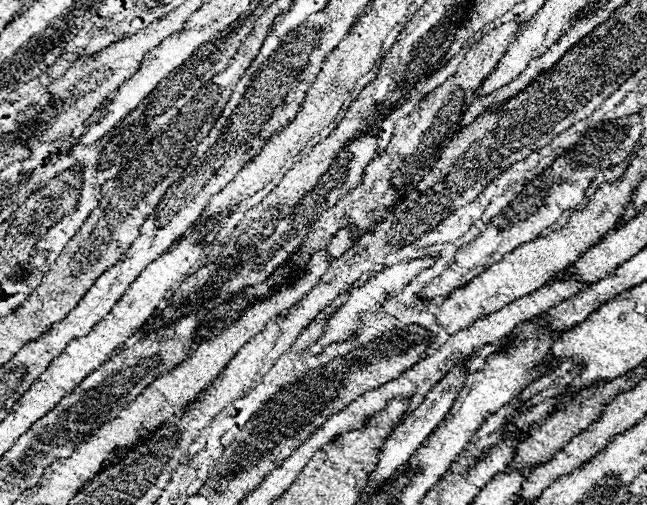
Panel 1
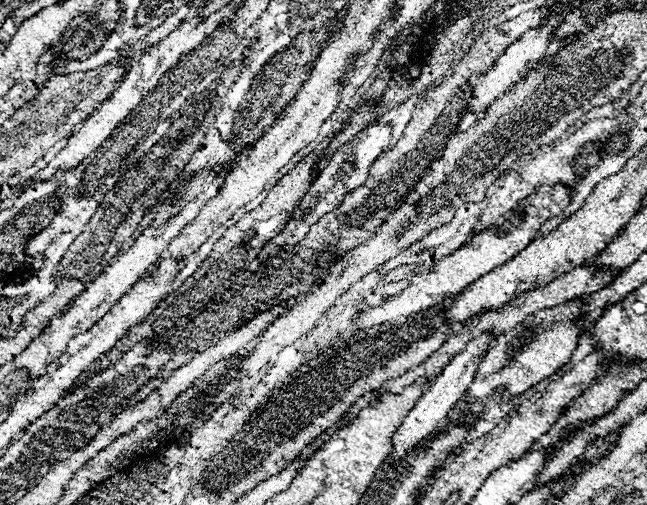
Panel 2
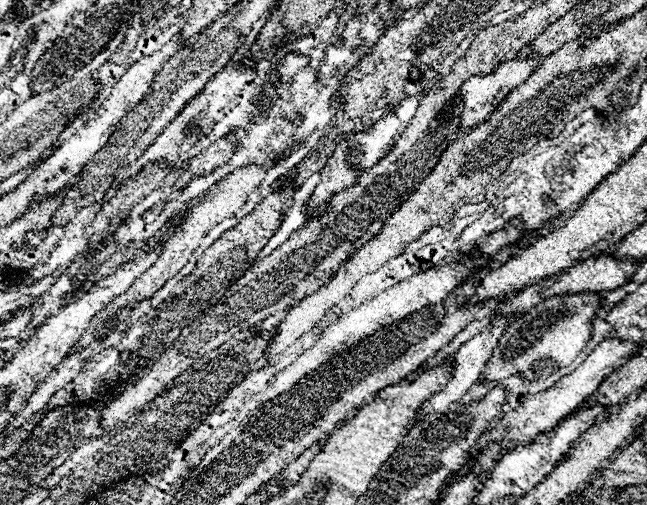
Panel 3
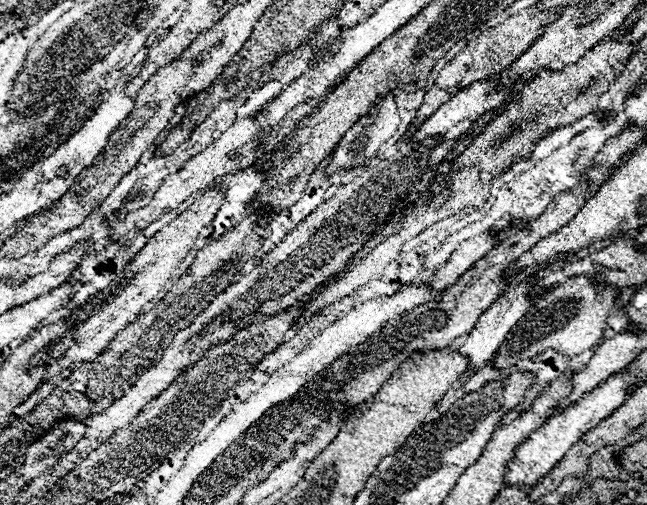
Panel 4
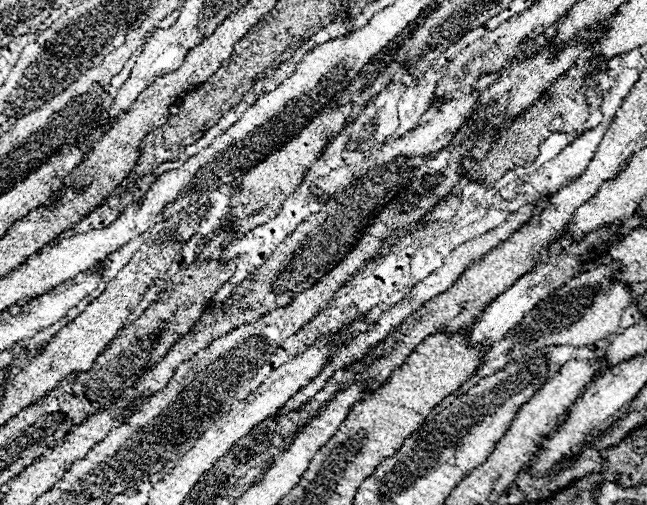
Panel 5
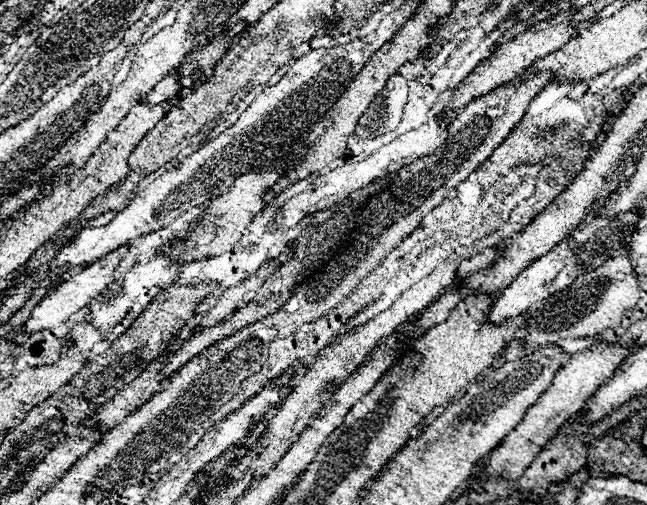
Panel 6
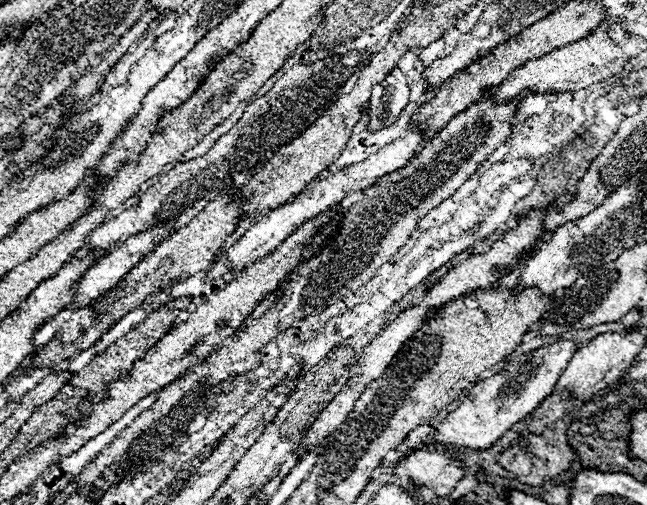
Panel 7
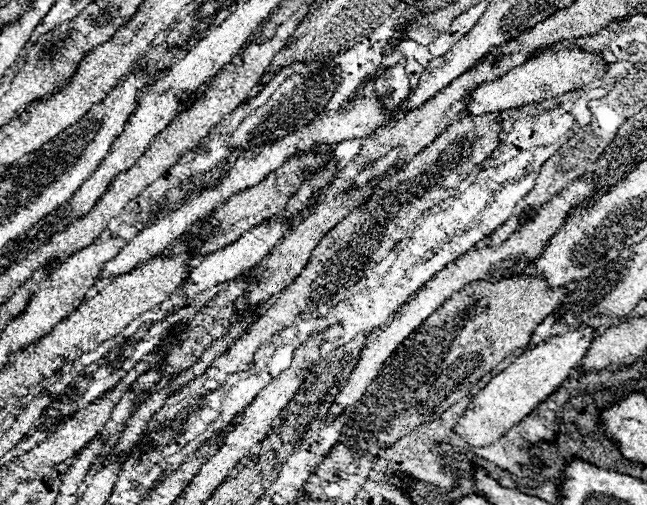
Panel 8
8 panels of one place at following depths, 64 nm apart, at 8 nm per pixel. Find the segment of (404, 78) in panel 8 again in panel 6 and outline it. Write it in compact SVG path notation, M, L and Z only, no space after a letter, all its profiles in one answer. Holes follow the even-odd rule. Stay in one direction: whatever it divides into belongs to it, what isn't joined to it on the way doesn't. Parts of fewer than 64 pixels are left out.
M400 74L390 76L382 92L374 96L372 104L362 114L354 134L358 134L360 138L376 138L384 132L394 130L400 124L406 100L408 100L408 84L404 76Z

